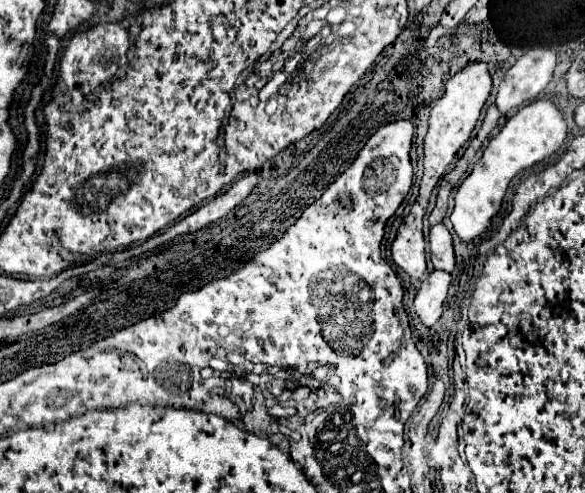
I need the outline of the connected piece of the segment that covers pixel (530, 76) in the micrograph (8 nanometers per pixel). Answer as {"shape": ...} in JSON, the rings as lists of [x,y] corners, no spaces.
{"shape":[[[529,49],[503,77],[497,91],[497,109],[501,115],[521,105],[533,103],[545,91],[555,69],[555,53],[549,49]]]}

